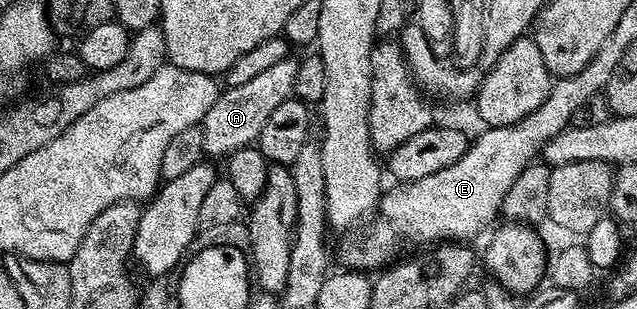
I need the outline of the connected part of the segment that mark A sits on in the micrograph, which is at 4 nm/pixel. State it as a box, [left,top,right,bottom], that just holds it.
[202,56,300,160]

